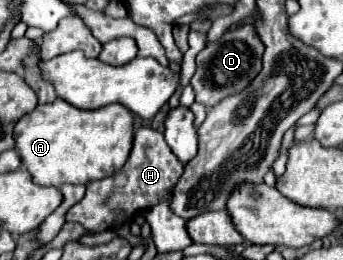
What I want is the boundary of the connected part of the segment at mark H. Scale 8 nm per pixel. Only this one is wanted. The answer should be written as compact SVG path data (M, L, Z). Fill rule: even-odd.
M139 128L133 136L131 158L115 174L117 176L89 182L85 198L67 212L67 220L83 224L87 230L89 228L97 228L97 232L109 230L117 216L133 216L137 210L145 210L161 202L167 190L171 190L177 184L179 176L183 174L183 164L175 158L161 132L153 128Z

